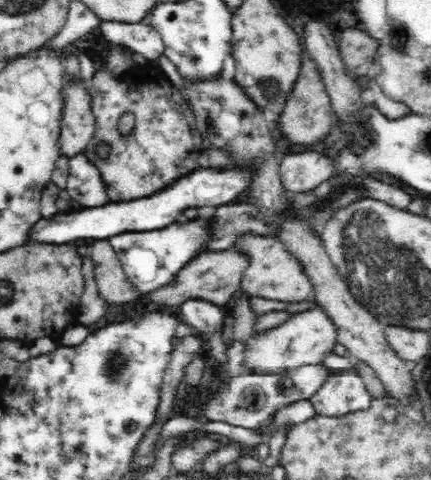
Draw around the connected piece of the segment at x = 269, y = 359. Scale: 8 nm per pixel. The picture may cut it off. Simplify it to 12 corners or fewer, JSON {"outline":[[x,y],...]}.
{"outline":[[319,305],[248,340],[245,366],[323,364],[337,326]]}

